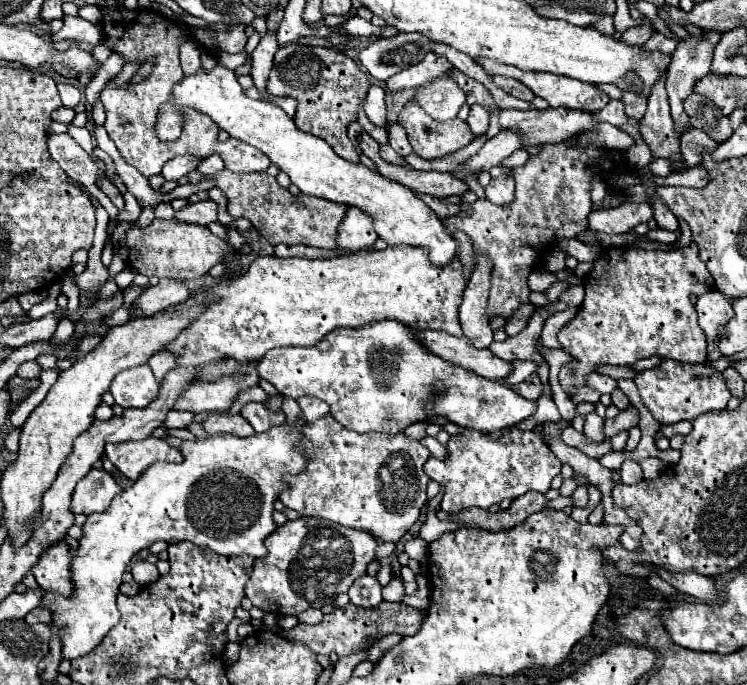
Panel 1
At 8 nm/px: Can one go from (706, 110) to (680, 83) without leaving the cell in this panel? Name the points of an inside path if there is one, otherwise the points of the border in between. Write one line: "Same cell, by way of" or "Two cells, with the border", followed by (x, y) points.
Two cells, with the border (687, 126), (688, 116), (687, 113), (684, 111), (684, 99), (689, 94), (691, 94), (692, 91), (694, 91)

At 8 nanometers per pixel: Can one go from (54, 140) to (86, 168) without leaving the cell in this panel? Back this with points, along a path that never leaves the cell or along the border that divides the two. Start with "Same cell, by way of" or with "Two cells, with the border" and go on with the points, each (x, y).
Same cell, by way of (73, 149)

